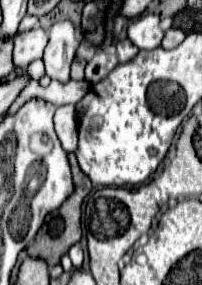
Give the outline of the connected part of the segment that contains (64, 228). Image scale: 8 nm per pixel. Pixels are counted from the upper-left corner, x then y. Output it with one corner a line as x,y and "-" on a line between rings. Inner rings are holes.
67,153
67,157
69,157
71,173
73,173
75,191
73,191
73,193
69,195
69,199
67,199
67,201
65,201
65,203
63,203
63,205
57,209
57,213
55,213
57,217
47,217
47,221
45,221
45,225
39,229
39,233
37,233
35,241
33,241
33,243
27,247
29,257
43,259
43,261
45,261
49,267
57,265
57,263
59,263
59,259
61,259
61,255
65,255
65,253
69,251
69,247
81,239
81,206
84,199
93,189
92,183
89,181
89,177
85,177
85,173
81,173
81,169
79,169
79,165
77,165
75,155
73,155
73,153
-
53,219
57,219
57,221
53,221

